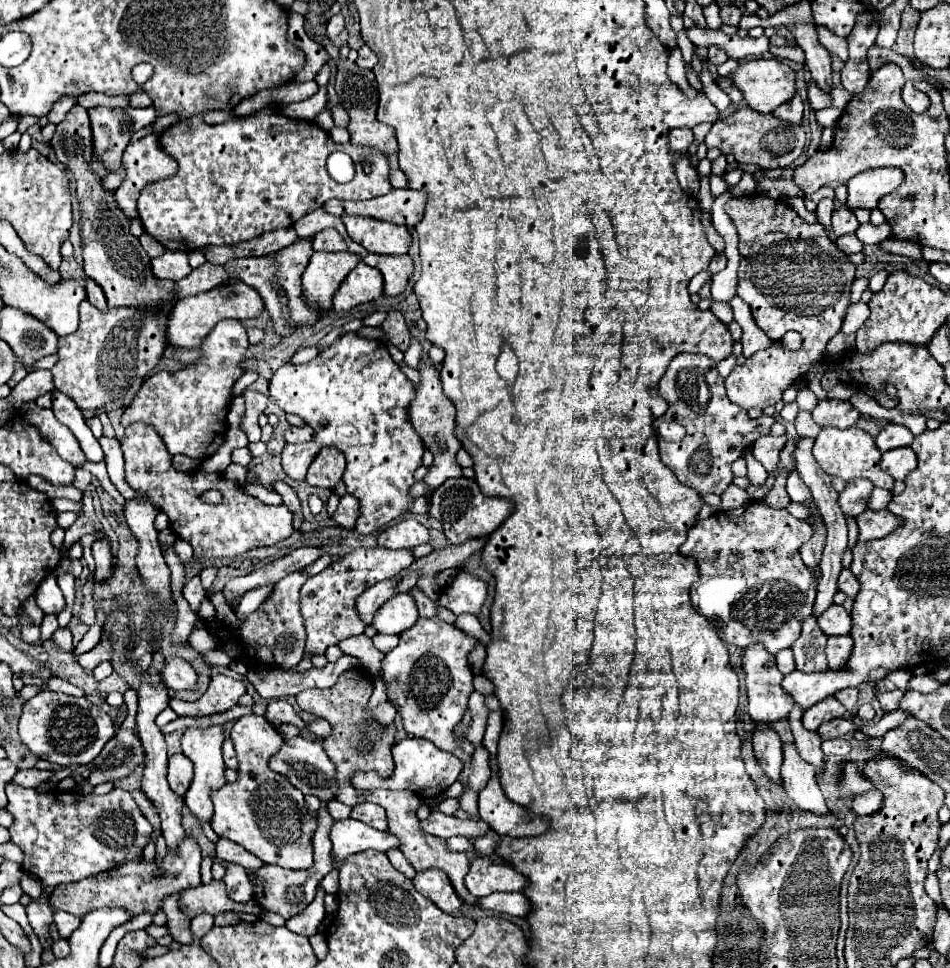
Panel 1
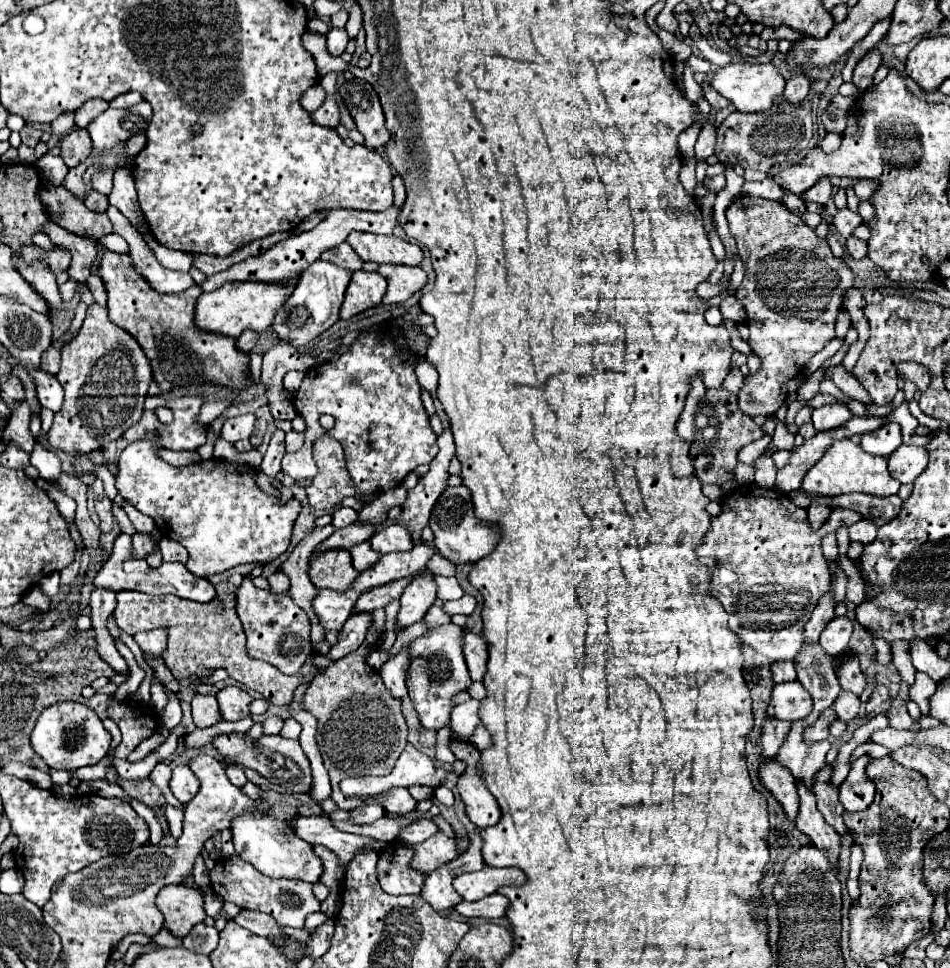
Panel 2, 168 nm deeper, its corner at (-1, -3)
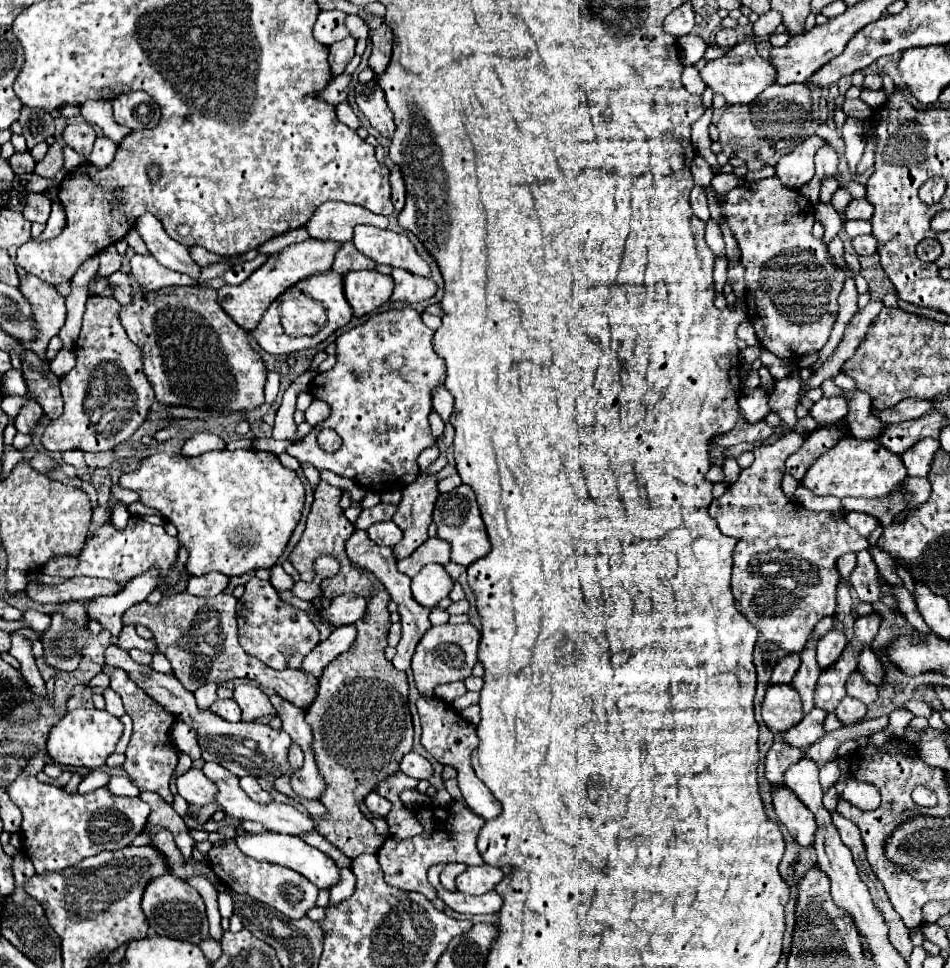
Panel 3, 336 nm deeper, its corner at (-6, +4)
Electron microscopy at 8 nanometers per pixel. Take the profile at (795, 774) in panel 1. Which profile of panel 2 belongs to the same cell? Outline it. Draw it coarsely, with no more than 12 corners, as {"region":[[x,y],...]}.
{"region":[[798,783],[796,827],[836,867],[840,835],[826,825],[814,795]]}

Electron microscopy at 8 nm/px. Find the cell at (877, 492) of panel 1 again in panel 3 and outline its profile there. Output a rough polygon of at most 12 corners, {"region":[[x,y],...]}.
{"region":[[803,436],[709,514],[737,538],[737,610],[787,654],[835,612],[837,558],[871,550],[845,512],[781,490]]}

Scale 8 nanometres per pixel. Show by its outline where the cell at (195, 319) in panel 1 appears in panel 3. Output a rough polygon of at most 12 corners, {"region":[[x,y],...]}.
{"region":[[305,240],[273,254],[219,306],[253,330],[291,284],[333,264],[333,240]]}

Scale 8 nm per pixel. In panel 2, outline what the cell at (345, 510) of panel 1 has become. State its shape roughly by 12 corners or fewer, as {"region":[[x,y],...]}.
{"region":[[340,507],[332,515],[338,529],[356,523],[358,513]]}

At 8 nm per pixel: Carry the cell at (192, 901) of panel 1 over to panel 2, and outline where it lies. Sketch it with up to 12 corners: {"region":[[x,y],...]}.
{"region":[[184,885],[162,887],[164,929],[184,939],[206,919],[204,897]]}

